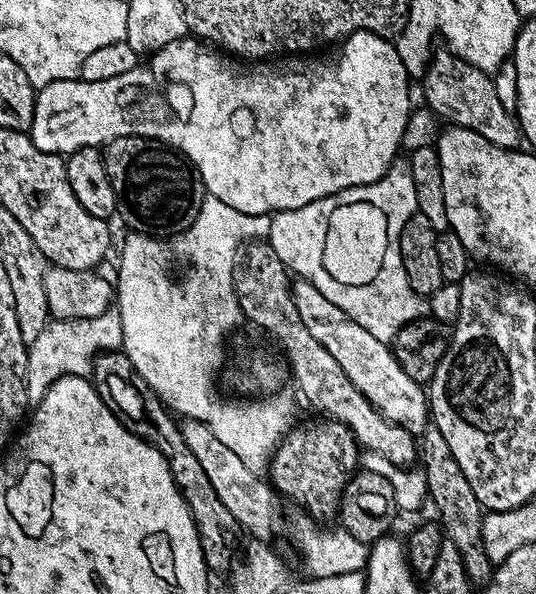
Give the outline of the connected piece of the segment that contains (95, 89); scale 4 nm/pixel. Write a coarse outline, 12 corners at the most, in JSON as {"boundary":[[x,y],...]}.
{"boundary":[[195,36],[39,87],[67,156],[137,134],[243,214],[370,184],[413,109],[389,39],[249,64]]}

